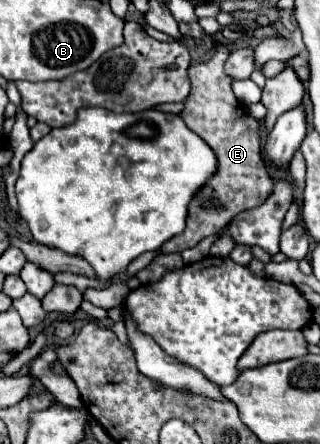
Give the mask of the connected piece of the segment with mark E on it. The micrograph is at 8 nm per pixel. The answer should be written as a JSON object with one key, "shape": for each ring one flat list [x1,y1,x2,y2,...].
{"shape":[[199,18,197,22,205,30,205,34,209,34,215,40,217,52,209,62,189,68,191,92,189,92,189,96,185,100,185,108,179,116,215,152,217,172,207,180,205,186,201,186,201,190,197,190,197,196,193,196,193,200,189,204,185,232,181,232,181,234,173,236,169,242,165,242,161,246,161,254,183,252,187,248,197,246,203,238,223,232,237,214,257,208,273,192,273,180,261,158,261,124,253,116,249,116,245,106,235,98,235,94,231,90,233,80,229,76,225,76,225,72,223,72,223,64,229,56,229,50,215,36,215,32,219,30,219,24,215,18]]}

